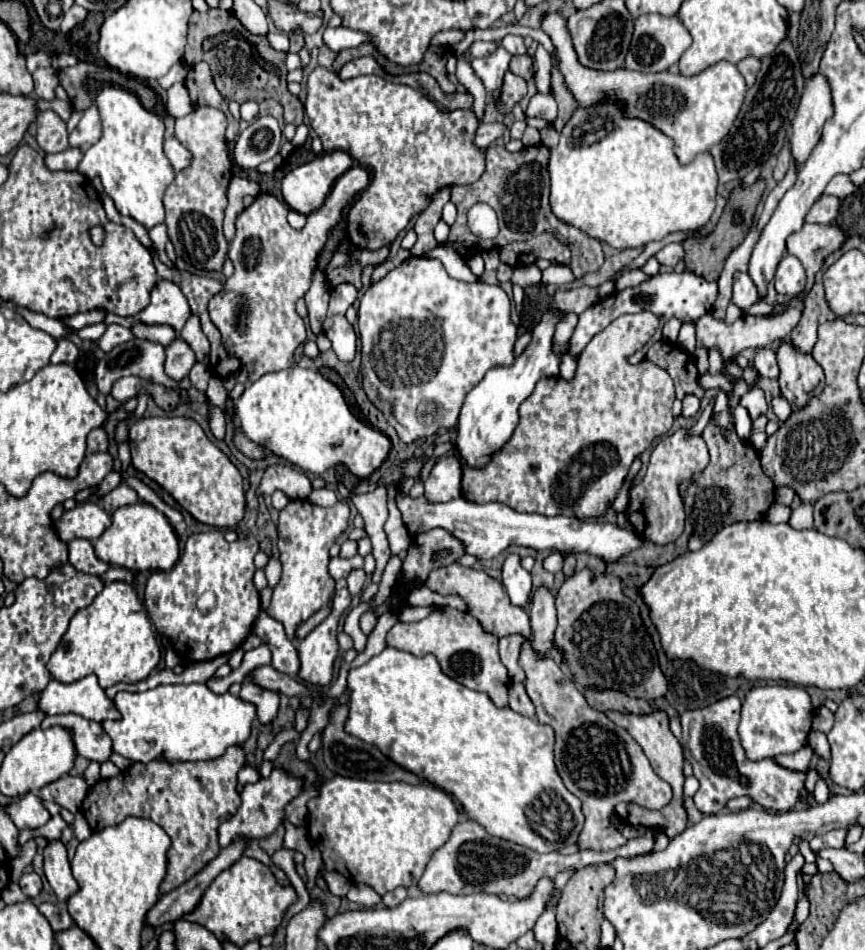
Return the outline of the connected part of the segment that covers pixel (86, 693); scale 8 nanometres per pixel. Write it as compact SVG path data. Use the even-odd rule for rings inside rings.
M87 675L75 683L61 683L51 679L49 685L39 693L37 709L45 715L77 713L91 721L119 719L119 711L113 701L105 695L95 675Z

